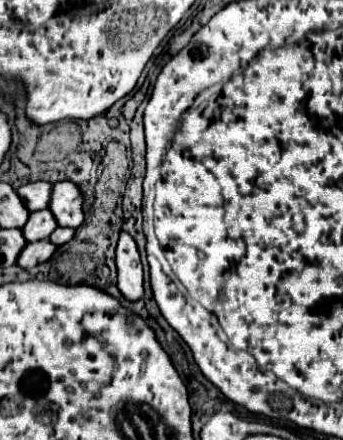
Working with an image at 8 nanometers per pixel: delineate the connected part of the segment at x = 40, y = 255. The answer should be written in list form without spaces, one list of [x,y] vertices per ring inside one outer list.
[[[35,241],[35,243],[27,243],[23,247],[23,251],[19,253],[19,259],[17,259],[17,265],[21,269],[29,269],[29,267],[35,267],[39,263],[45,263],[53,253],[55,253],[55,245],[51,245],[49,241]]]

